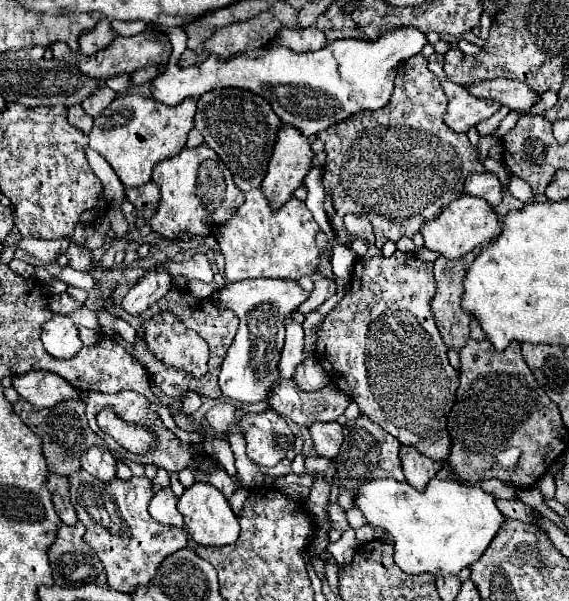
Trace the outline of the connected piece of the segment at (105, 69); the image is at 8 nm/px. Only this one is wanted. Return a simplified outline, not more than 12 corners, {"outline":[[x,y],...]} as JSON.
{"outline":[[148,27],[118,35],[94,55],[72,53],[62,41],[56,59],[96,79],[166,65],[168,37]]}

